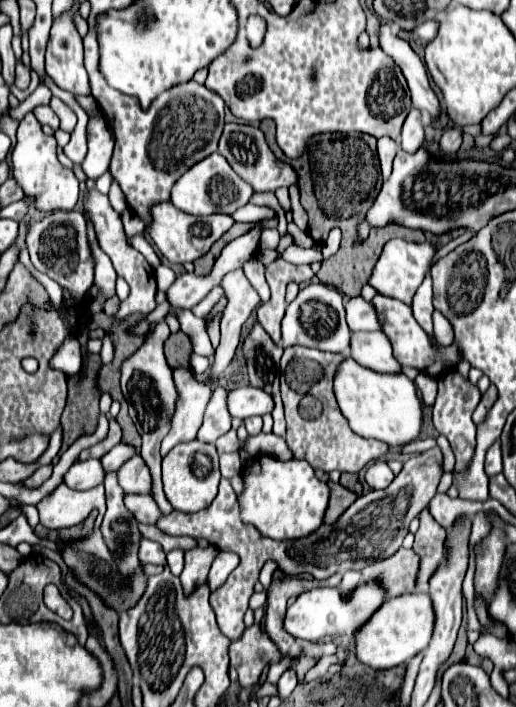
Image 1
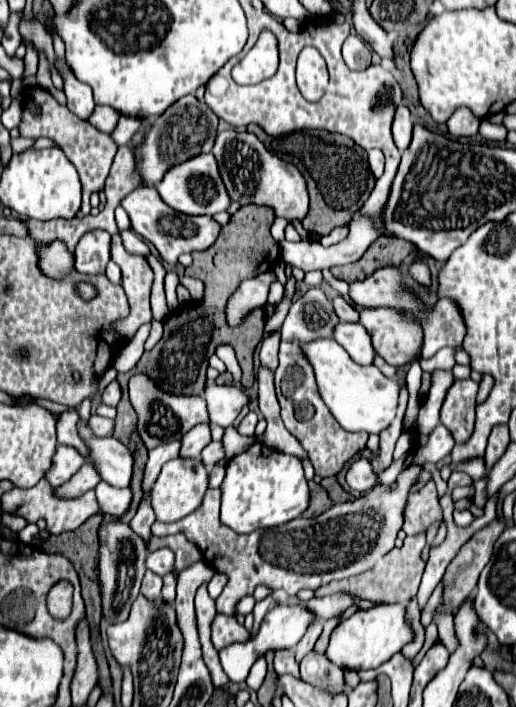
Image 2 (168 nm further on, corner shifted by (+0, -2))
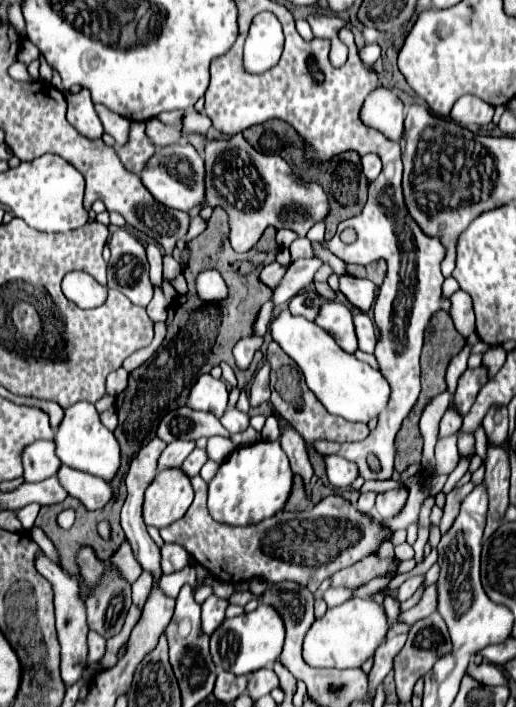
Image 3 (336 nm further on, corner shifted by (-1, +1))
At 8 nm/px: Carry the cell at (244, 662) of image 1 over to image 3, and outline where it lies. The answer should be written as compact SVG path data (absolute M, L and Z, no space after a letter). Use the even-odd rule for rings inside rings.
M209 596L209 598L201 604L201 608L203 608L203 614L201 614L203 632L205 632L205 634L211 634L213 628L217 628L217 624L221 624L221 620L225 618L227 600L217 598L217 596Z

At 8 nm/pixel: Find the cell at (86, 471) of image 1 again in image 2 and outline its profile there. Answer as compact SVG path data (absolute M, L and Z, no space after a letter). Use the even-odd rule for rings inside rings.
M58 445L56 457L52 457L52 467L48 469L46 479L48 479L54 487L60 487L60 485L66 483L72 475L76 475L78 469L80 469L84 463L86 463L86 459L84 459L74 447Z

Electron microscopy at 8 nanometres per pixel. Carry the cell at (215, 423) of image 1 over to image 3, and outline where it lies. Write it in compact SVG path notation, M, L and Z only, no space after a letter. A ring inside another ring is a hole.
M175 440L175 442L167 444L167 448L161 452L161 456L157 460L157 470L179 468L181 460L185 460L185 456L189 456L189 452L193 448L195 448L195 442L187 442L187 440Z

